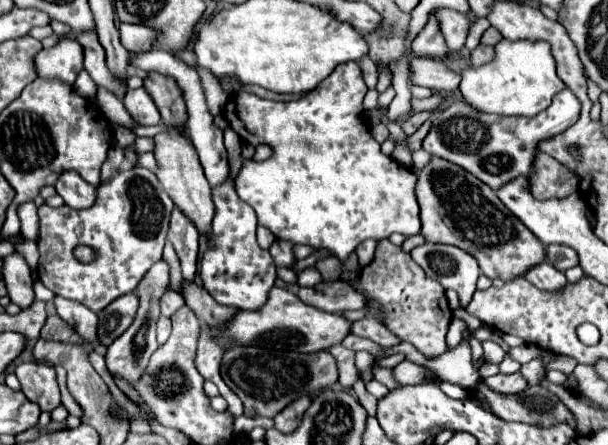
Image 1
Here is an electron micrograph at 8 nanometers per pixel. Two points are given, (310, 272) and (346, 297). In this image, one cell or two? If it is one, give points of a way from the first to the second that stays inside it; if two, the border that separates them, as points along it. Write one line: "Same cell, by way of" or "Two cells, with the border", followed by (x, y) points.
Two cells, with the border (297, 286), (311, 288), (311, 286), (317, 286), (317, 284), (320, 284), (324, 281)

